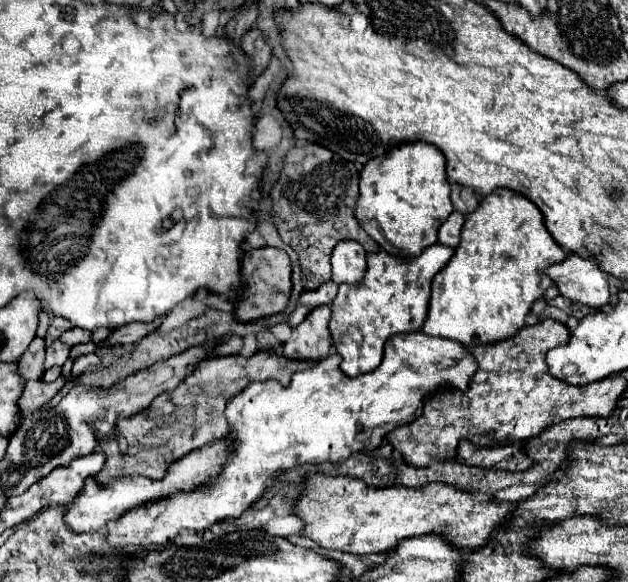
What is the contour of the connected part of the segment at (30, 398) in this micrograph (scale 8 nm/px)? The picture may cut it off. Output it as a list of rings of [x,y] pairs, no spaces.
[[[57,378],[51,384],[45,384],[43,380],[29,380],[23,388],[23,394],[19,396],[19,410],[21,412],[35,412],[37,408],[41,408],[43,404],[47,404],[65,384],[65,378]]]

